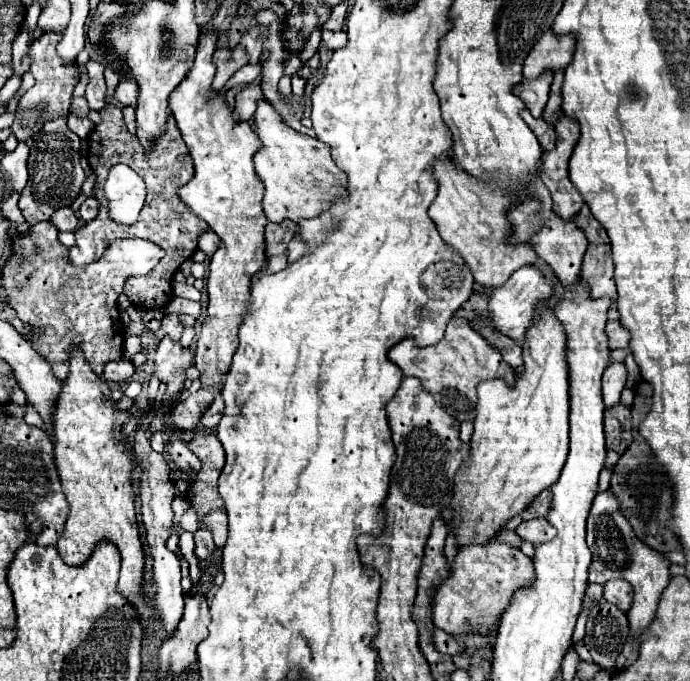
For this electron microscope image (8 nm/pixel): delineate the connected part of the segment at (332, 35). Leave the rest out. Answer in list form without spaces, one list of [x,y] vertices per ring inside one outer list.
[[[322,31],[322,41],[326,47],[330,49],[338,49],[338,47],[344,47],[346,43],[346,33],[344,31]]]

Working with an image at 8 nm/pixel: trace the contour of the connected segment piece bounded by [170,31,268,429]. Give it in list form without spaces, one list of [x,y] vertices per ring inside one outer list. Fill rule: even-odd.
[[[212,31],[200,35],[194,65],[184,81],[170,95],[170,111],[188,145],[196,169],[192,181],[186,183],[178,191],[178,195],[192,209],[192,213],[206,221],[210,229],[220,237],[220,249],[210,259],[210,275],[206,281],[206,289],[210,295],[208,317],[202,325],[202,331],[198,333],[194,349],[194,365],[200,371],[202,387],[196,393],[182,397],[182,401],[174,405],[172,423],[178,429],[192,429],[206,407],[222,391],[222,375],[226,375],[232,363],[232,355],[238,347],[238,327],[250,299],[250,279],[256,271],[266,267],[264,225],[268,223],[268,219],[260,203],[264,185],[258,181],[252,165],[252,155],[258,151],[260,139],[252,131],[250,123],[234,121],[234,115],[228,109],[224,97],[210,97],[210,85],[216,73],[216,67],[212,63],[216,39],[218,37]]]

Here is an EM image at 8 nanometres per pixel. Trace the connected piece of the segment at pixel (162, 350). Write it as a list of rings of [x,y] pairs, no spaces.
[[[164,337],[154,355],[152,375],[164,383],[166,377],[182,375],[184,367],[190,367],[190,365],[192,365],[192,351],[182,347],[178,341]]]

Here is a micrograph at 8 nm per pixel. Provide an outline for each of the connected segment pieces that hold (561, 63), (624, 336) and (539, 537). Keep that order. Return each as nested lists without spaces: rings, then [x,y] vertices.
[[[546,31],[534,49],[528,53],[524,61],[524,79],[536,79],[544,71],[564,71],[572,61],[576,41],[572,35],[554,37],[552,31]]]
[[[608,321],[606,323],[606,335],[608,335],[610,349],[628,347],[628,331],[618,321]]]
[[[536,517],[536,519],[530,519],[524,525],[520,525],[516,529],[516,533],[524,541],[530,541],[532,545],[536,545],[536,543],[544,543],[544,541],[552,539],[556,535],[556,529],[544,517]]]

